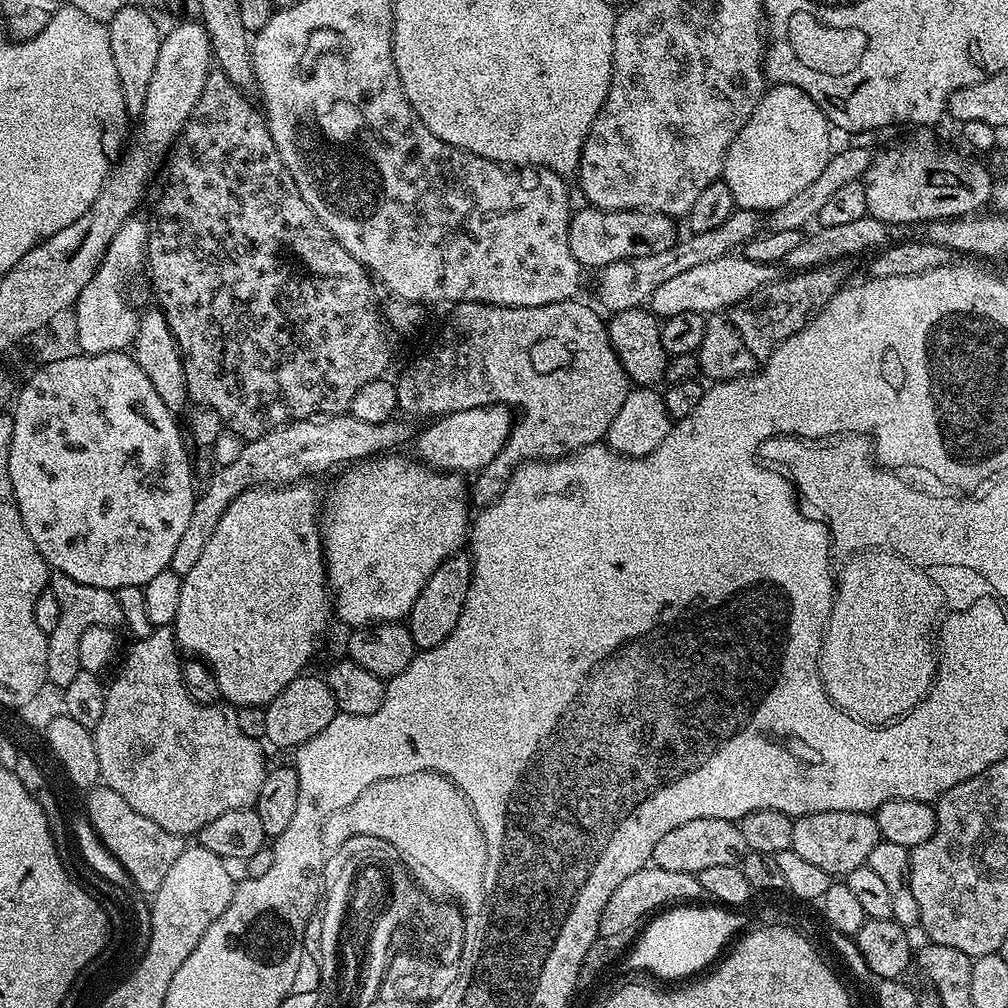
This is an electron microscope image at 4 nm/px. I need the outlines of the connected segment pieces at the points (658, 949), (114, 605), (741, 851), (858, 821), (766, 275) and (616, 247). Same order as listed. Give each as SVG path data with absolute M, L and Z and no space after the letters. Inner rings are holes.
M672 906L653 915L626 953L629 966L636 972L649 972L668 980L664 982L680 982L715 965L733 937L745 927L744 920L736 913L739 911L728 906L696 907L700 906Z
M53 571L50 576L50 590L57 599L58 606L62 606L62 614L55 630L47 633L46 674L48 682L63 689L70 686L70 682L74 682L74 678L82 671L78 662L78 642L84 631L90 626L98 625L115 629L123 625L124 619L122 606L118 606L118 598L113 589L86 586L82 582L74 582L74 578L66 574Z
M693 818L662 834L662 839L654 845L650 864L651 867L662 870L675 870L677 874L698 874L713 866L737 866L748 852L737 821L726 818Z
M830 810L810 812L806 816L793 819L794 842L792 851L797 852L806 862L826 870L833 878L846 878L850 870L858 870L867 865L870 850L881 842L875 815L850 810Z
M743 254L714 258L714 262L702 262L699 266L693 266L691 270L685 270L658 286L650 301L650 311L657 318L687 312L720 312L723 308L729 308L750 298L750 294L765 288L767 284L775 284L781 279L780 270L775 264L759 264Z
M584 206L581 212L573 211L568 222L570 254L574 254L574 258L585 269L592 268L591 270L602 269L615 260L658 254L658 250L666 250L676 243L676 224L677 221L673 217L664 216L661 212L607 212L601 208Z

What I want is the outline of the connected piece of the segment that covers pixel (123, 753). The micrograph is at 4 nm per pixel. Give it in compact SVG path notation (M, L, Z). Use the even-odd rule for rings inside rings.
M171 627L153 628L149 636L136 640L133 645L128 652L128 657L124 660L124 665L120 668L120 673L113 678L112 684L110 680L107 685L104 694L106 710L102 710L102 718L94 730L94 746L98 750L100 778L103 787L122 794L122 798L126 798L126 802L130 802L130 806L134 806L134 810L138 814L142 814L142 818L150 818L150 822L158 822L158 826L162 826L162 830L175 836L195 837L202 830L202 826L206 826L206 822L214 822L214 818L218 818L218 814L226 814L226 810L251 808L255 805L258 794L262 790L262 782L268 777L270 771L269 765L264 765L265 745L259 739L242 734L242 730L238 727L238 714L233 705L227 702L202 705L190 696L187 692L187 682L181 672L182 656L178 651L176 633Z

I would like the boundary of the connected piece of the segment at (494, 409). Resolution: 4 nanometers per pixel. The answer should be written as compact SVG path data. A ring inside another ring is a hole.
M487 404L474 410L458 410L433 419L425 428L421 427L414 437L415 455L429 468L457 474L478 474L496 455L512 433L514 412L506 404Z

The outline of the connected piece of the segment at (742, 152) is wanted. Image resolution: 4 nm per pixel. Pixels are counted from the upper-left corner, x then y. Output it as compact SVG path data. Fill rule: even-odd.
M778 84L769 87L758 102L754 114L750 114L746 126L738 130L734 142L730 142L726 150L722 181L730 188L735 207L768 214L773 209L782 207L790 198L794 198L800 190L805 190L806 186L822 173L833 156L832 135L833 129L820 107L809 96L802 94L798 86Z

